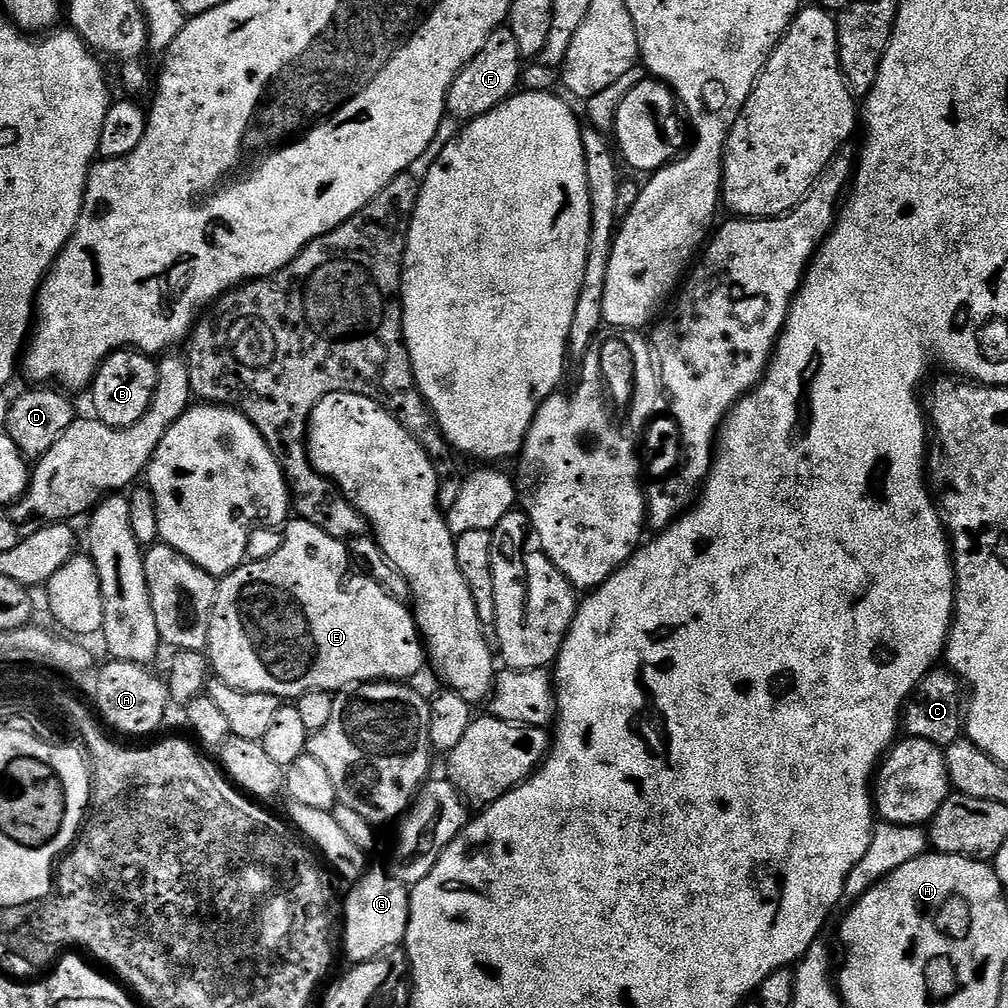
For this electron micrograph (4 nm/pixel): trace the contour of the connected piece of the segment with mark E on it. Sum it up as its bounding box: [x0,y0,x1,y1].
[206,518,426,698]

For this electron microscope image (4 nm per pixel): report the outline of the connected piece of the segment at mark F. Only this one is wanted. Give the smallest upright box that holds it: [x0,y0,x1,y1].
[447,26,522,122]

